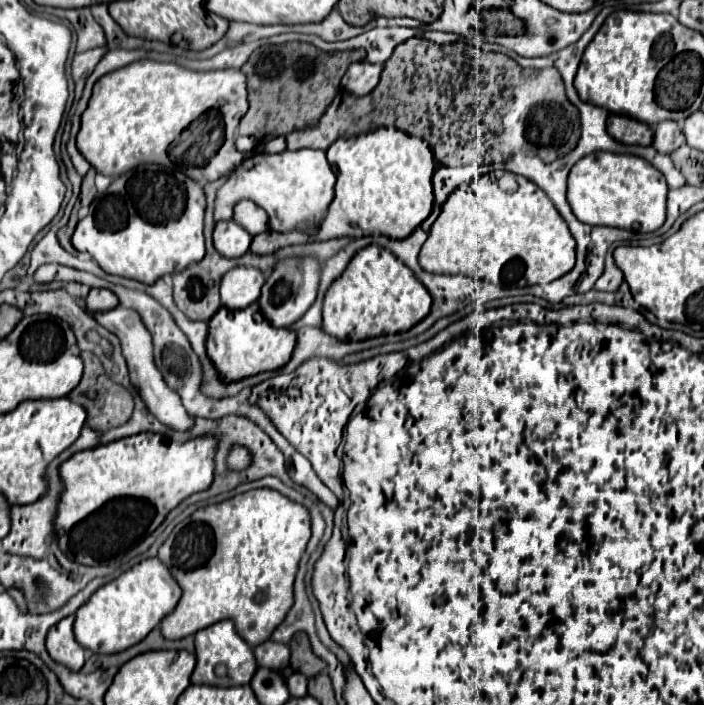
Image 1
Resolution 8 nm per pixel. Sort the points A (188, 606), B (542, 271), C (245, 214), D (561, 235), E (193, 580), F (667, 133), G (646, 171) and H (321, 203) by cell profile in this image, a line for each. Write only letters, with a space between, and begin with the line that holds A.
A E
B D
C
F
G
H

